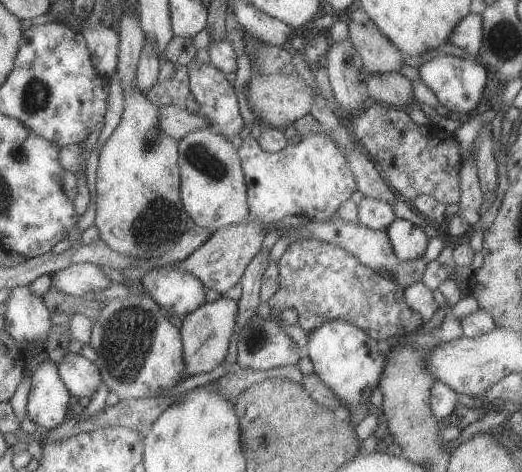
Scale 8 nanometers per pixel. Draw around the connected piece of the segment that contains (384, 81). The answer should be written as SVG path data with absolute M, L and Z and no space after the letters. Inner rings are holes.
M400 72L372 74L367 79L367 92L380 104L403 108L416 101L412 82Z

